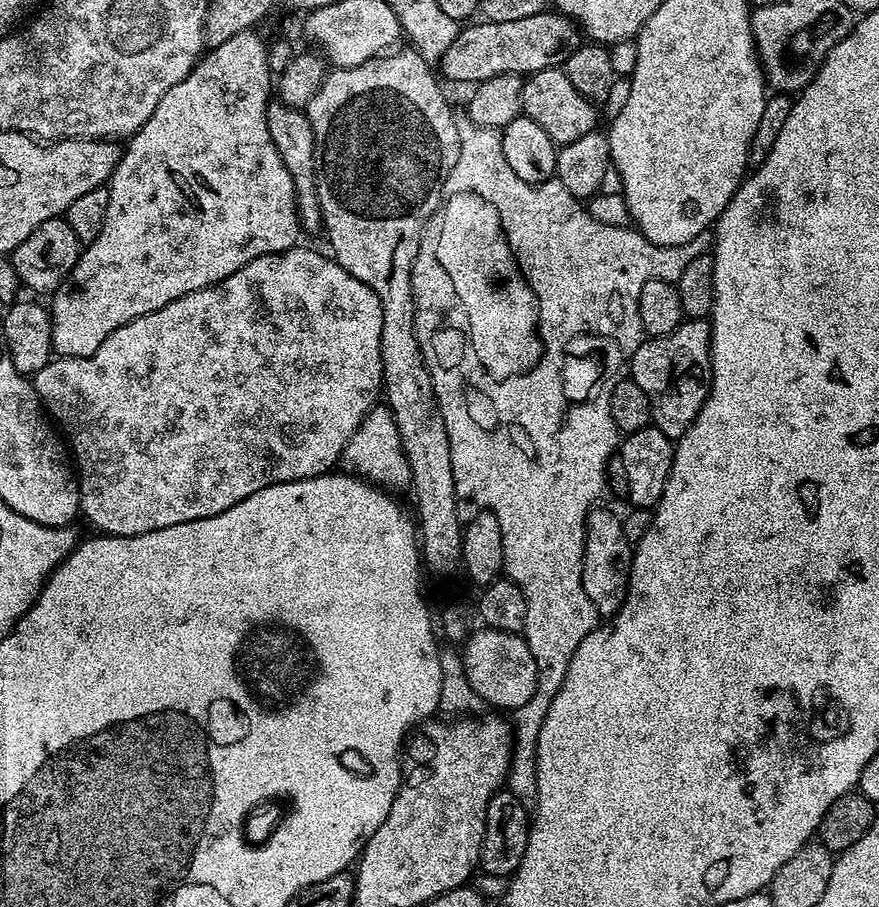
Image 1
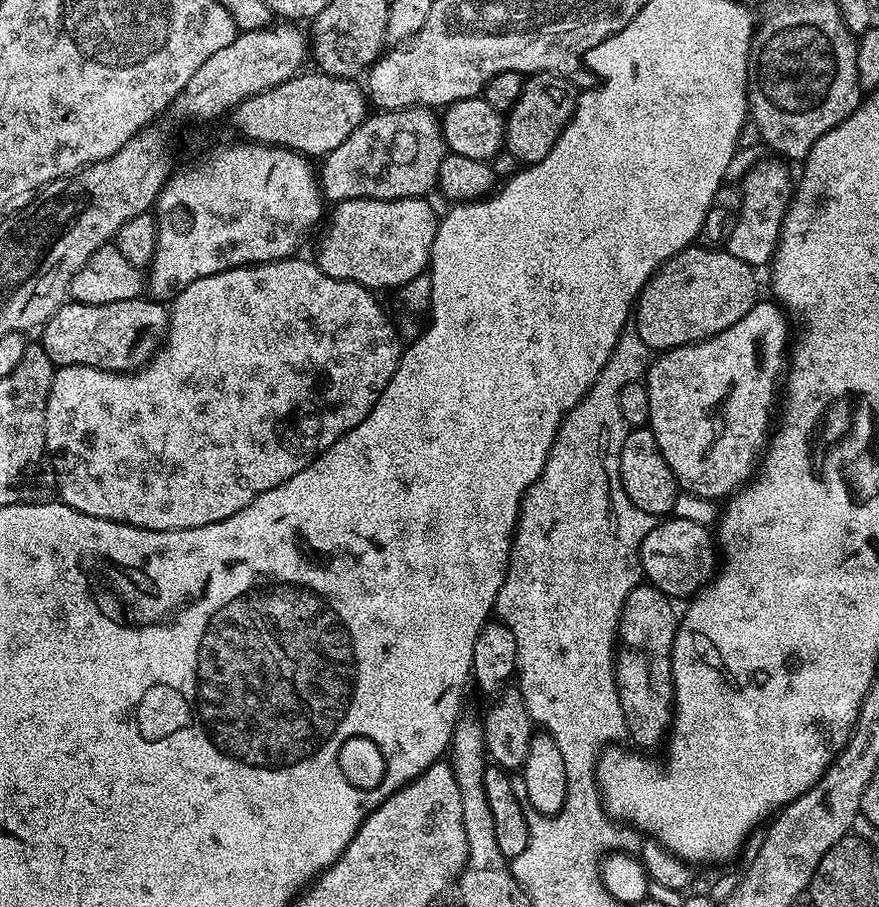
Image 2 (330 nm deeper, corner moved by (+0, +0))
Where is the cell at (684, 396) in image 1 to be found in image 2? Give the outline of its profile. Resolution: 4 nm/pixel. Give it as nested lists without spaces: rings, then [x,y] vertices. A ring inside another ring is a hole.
[[[757,299],[756,305],[746,314],[742,314],[742,318],[738,318],[738,322],[734,322],[734,326],[726,326],[726,330],[722,330],[705,340],[700,340],[697,344],[687,344],[681,348],[669,348],[667,352],[659,353],[649,363],[646,373],[648,397],[650,398],[647,427],[652,429],[654,438],[658,438],[658,450],[662,450],[662,458],[666,458],[666,466],[670,466],[677,485],[684,492],[717,502],[731,497],[752,479],[766,449],[769,447],[770,431],[768,432],[768,427],[772,424],[772,407],[776,404],[776,387],[779,384],[781,387],[782,377],[786,372],[786,353],[790,348],[790,332],[788,336],[790,320],[779,303],[773,302],[771,299],[768,300]]]

